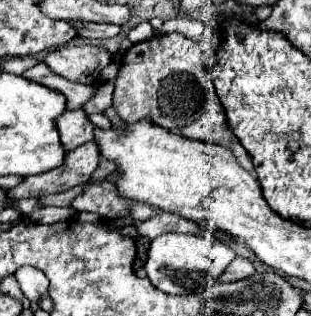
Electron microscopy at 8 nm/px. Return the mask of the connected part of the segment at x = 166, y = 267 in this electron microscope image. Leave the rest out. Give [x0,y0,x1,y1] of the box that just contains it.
[147,233,237,295]

